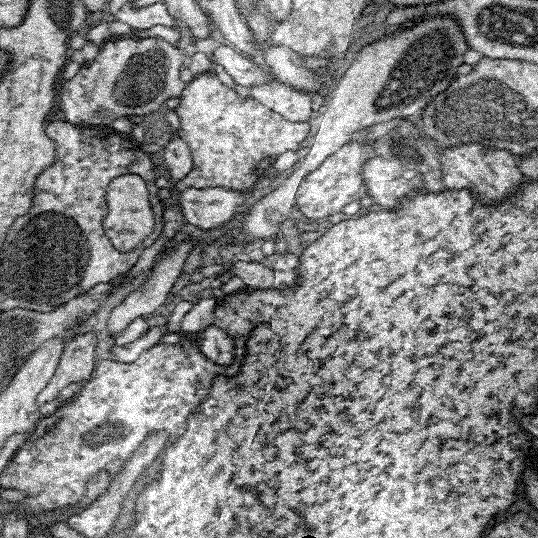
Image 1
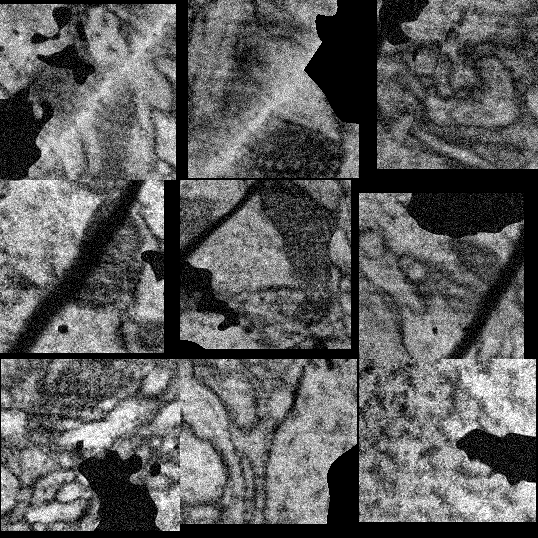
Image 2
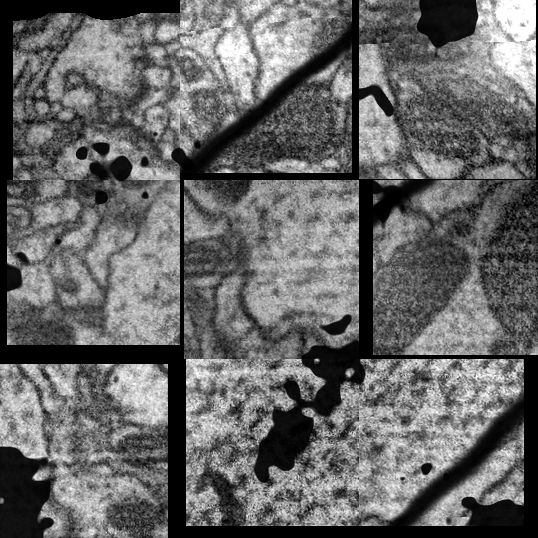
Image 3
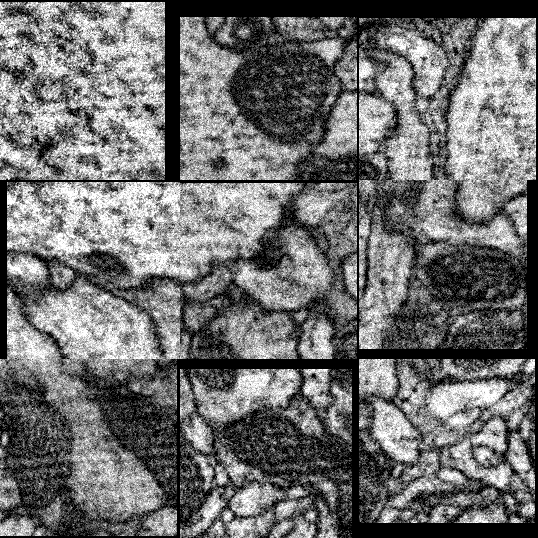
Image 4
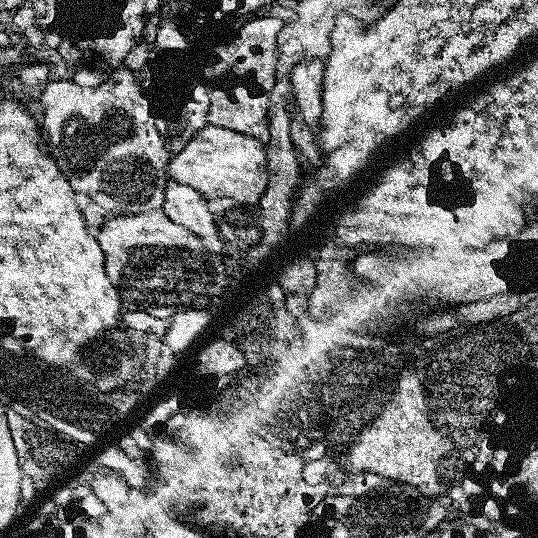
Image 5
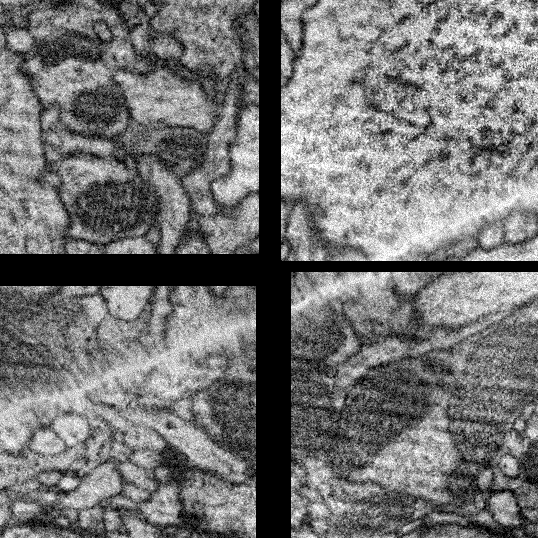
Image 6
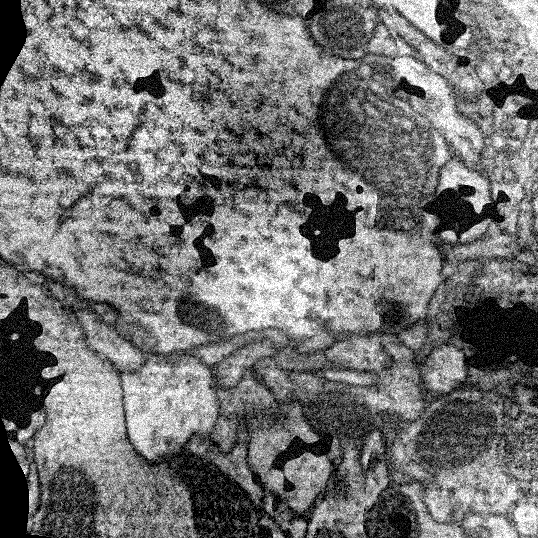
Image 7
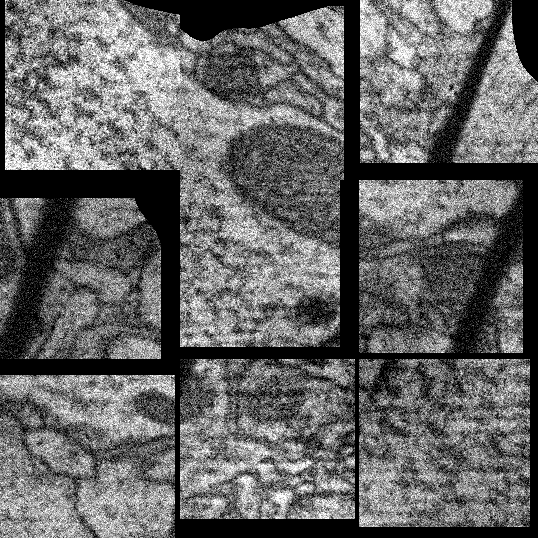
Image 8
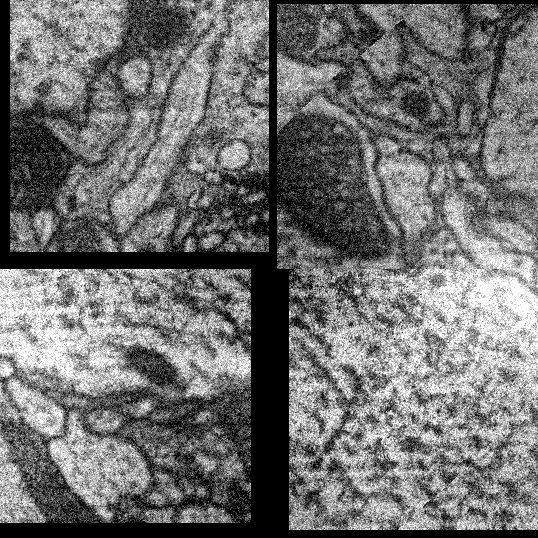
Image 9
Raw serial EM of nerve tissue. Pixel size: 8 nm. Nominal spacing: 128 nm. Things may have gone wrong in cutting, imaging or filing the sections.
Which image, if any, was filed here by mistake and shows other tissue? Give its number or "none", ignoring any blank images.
1

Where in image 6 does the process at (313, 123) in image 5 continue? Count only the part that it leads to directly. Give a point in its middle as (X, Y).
(290, 14)

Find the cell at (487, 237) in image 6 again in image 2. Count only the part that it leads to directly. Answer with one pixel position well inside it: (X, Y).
(415, 272)

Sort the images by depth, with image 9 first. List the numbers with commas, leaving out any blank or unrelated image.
9, 8, 7, 2, 4, 3, 6, 5

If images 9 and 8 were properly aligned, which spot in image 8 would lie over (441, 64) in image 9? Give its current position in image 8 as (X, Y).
(440, 56)

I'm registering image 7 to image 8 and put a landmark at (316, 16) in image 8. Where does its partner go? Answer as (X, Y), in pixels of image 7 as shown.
(426, 5)

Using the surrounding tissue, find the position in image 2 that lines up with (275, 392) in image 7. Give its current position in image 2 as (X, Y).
(392, 130)

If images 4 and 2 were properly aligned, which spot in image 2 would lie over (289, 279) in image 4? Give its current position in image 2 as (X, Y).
(463, 90)

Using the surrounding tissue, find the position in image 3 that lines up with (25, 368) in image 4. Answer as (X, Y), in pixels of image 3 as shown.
(526, 218)

